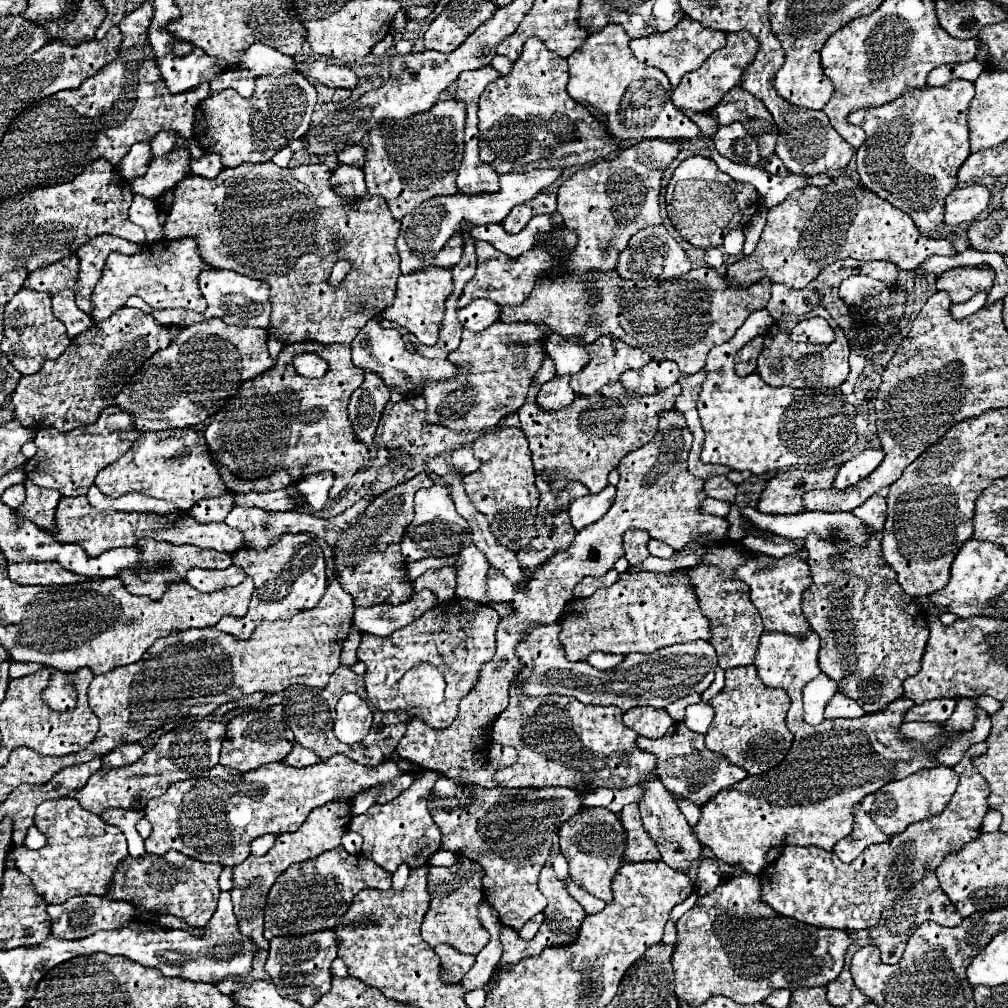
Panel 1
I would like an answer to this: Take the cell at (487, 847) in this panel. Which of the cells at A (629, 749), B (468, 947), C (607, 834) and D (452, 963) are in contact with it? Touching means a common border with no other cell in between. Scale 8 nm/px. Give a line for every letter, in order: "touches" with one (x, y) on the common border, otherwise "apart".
A: touches (541, 787)
B: touches (481, 888)
C: touches (569, 819)
D: touches (469, 969)

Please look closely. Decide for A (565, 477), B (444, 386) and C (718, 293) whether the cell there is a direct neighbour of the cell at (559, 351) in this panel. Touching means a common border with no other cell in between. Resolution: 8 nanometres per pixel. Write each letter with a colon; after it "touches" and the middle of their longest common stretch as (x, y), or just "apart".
A: touches (553, 364)
B: touches (544, 344)
C: touches (570, 337)

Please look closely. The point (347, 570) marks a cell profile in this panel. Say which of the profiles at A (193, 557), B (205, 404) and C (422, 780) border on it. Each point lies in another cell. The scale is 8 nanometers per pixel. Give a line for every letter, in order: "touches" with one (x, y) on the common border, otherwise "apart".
A: apart
B: apart
C: apart

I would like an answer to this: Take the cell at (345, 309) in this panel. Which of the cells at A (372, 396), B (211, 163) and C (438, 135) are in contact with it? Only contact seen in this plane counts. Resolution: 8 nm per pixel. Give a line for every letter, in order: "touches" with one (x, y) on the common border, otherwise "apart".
A: apart
B: touches (207, 177)
C: touches (386, 205)

